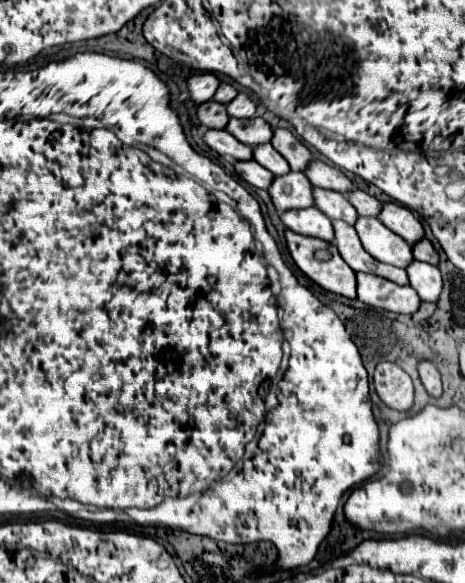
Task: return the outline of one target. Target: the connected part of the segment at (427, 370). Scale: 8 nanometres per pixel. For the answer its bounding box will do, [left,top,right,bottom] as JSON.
[419,361,441,397]

